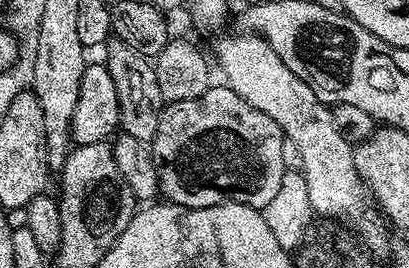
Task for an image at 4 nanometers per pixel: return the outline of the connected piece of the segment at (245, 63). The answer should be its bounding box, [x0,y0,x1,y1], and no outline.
[217,33,385,252]

